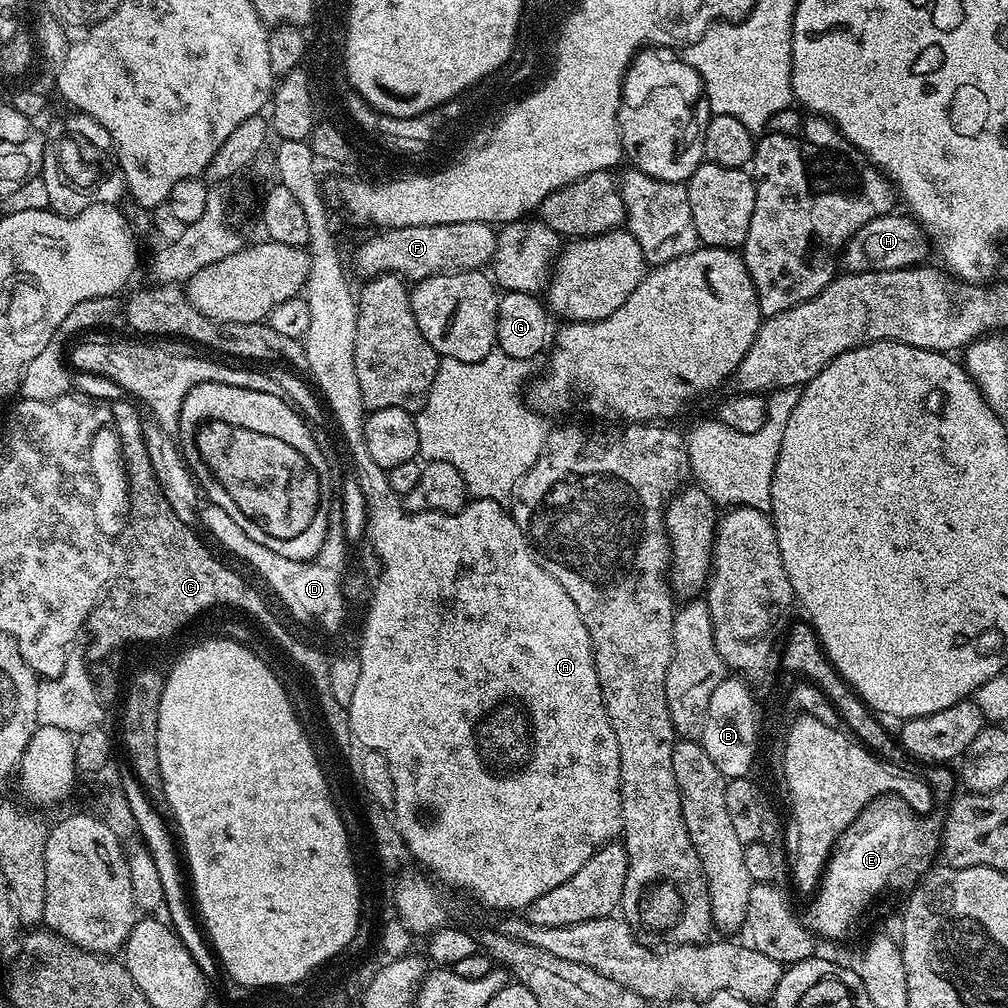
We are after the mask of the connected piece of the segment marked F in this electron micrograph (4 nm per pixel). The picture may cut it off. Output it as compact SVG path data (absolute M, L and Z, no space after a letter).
M454 222L424 226L402 226L377 231L356 252L356 272L363 278L395 274L405 281L425 280L439 272L480 270L496 253L497 229L491 224Z

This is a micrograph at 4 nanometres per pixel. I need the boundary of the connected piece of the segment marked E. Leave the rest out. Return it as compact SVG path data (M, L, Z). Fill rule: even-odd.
M892 793L871 800L836 840L817 889L809 899L811 902L804 912L801 911L801 920L808 931L818 936L825 934L828 938L842 937L855 918L881 893L888 890L887 880L893 879L906 862L919 856L925 856L929 860L934 858L934 852L937 853L942 844L945 815L945 811L940 808L927 813L916 812L902 797Z

